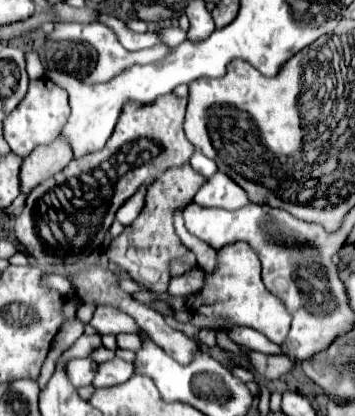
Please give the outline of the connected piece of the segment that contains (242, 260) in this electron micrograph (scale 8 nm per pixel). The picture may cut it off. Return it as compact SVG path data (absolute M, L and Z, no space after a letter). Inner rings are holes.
M231 243L219 251L219 267L213 275L205 275L205 287L201 299L193 305L193 313L199 315L227 315L233 325L251 327L263 333L273 343L283 343L289 331L291 315L283 303L271 295L261 281L261 263L257 253L247 243Z

